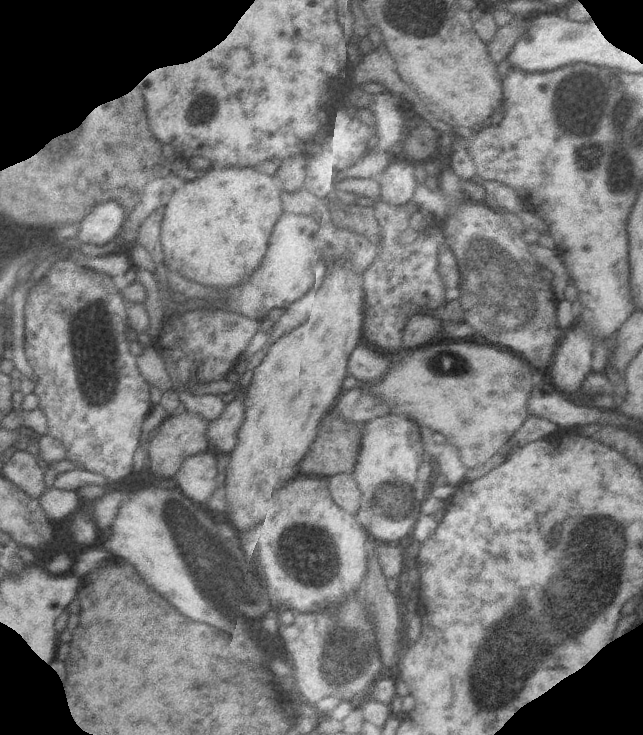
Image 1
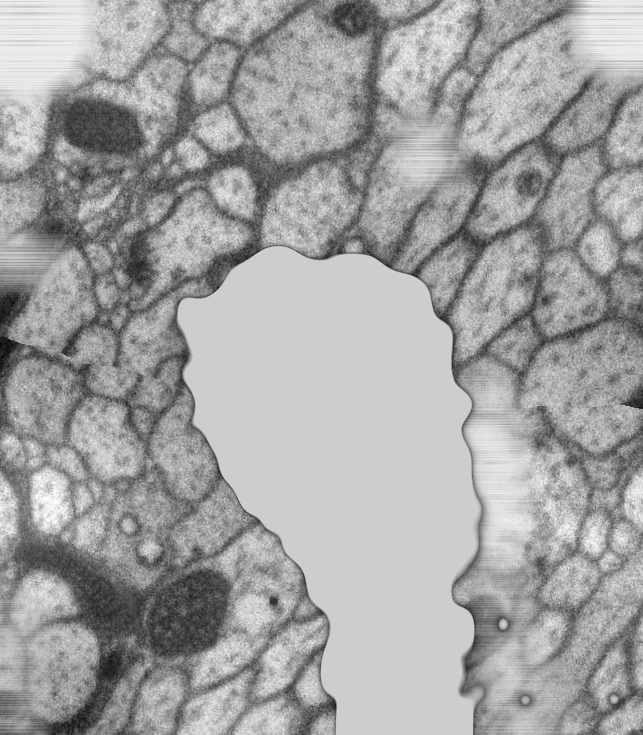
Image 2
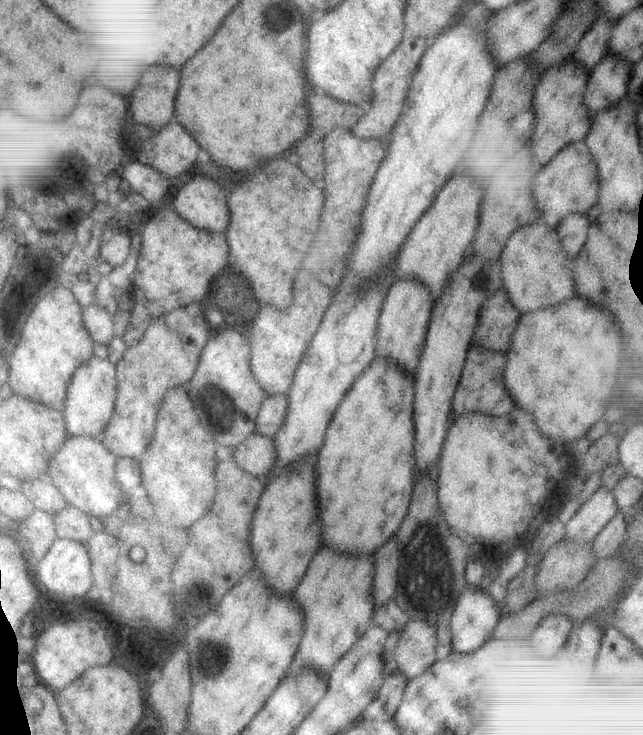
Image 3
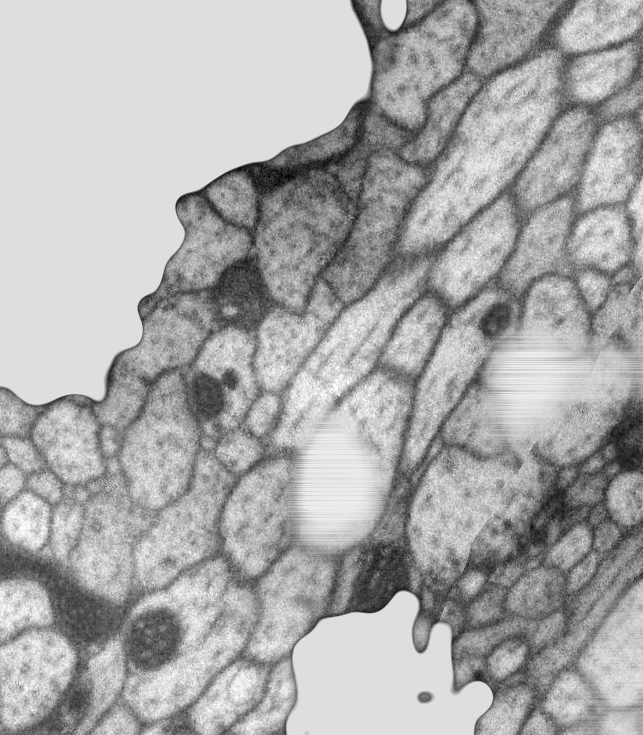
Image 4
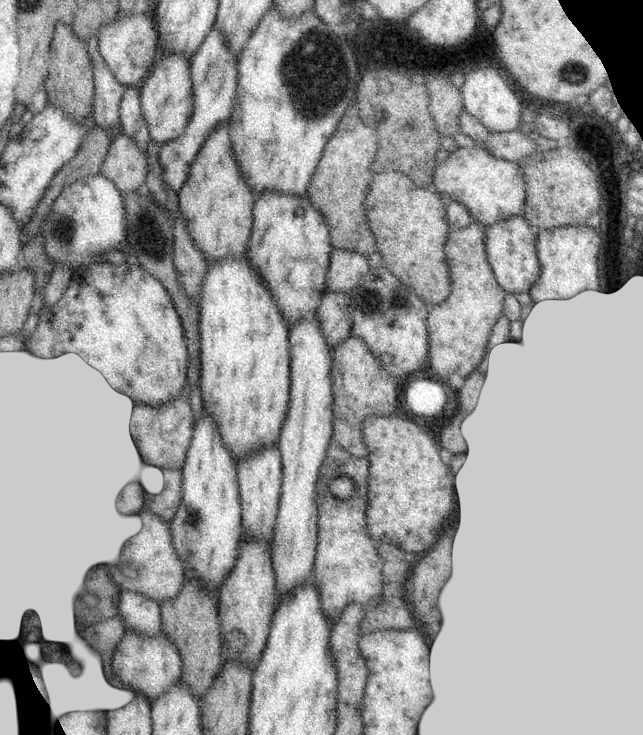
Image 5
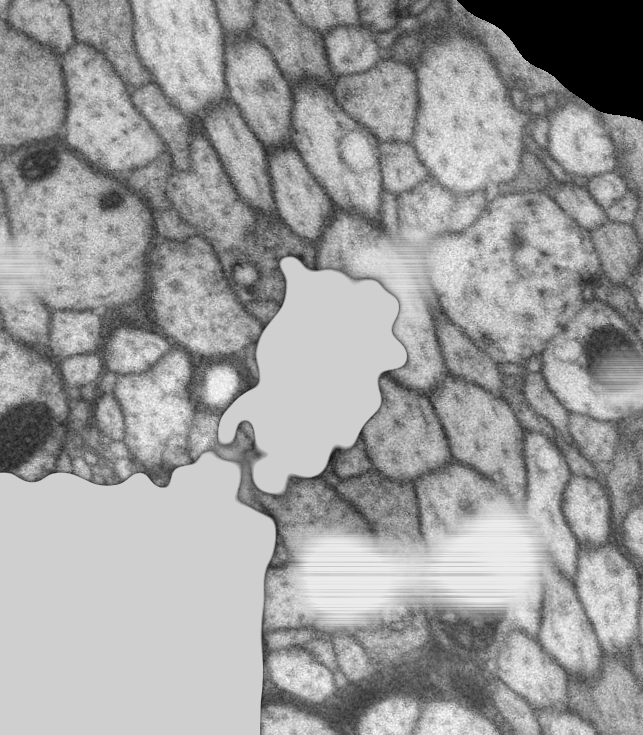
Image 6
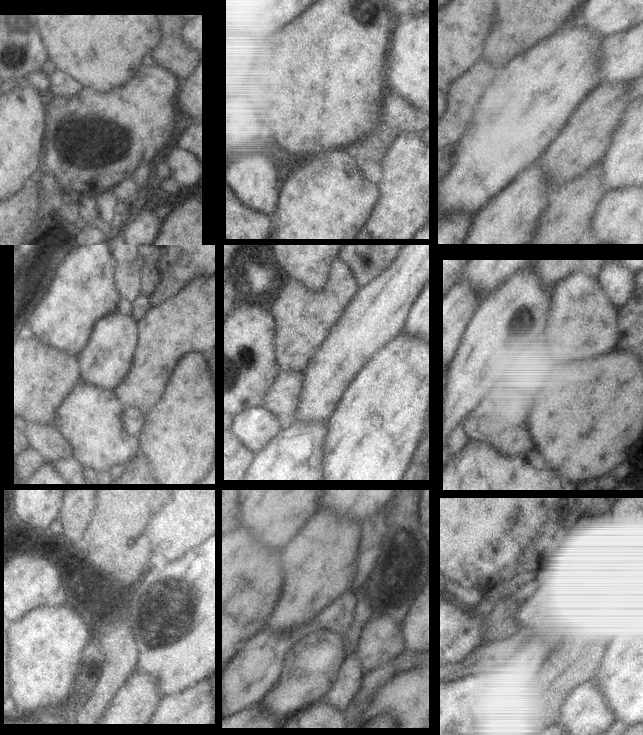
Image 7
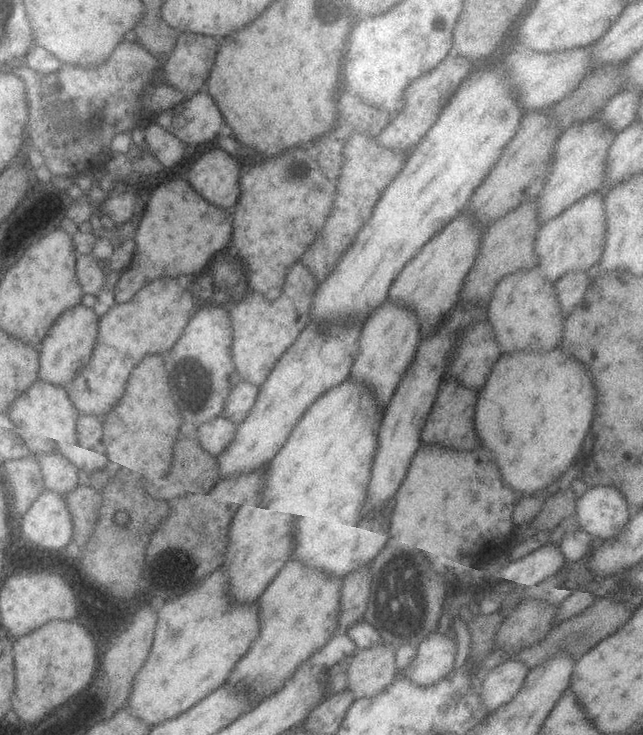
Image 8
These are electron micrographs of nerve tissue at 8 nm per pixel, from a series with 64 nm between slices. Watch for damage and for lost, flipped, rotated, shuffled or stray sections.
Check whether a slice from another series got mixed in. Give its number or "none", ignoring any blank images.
1

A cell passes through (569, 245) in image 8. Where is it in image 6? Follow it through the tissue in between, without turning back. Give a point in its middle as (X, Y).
(320, 0)

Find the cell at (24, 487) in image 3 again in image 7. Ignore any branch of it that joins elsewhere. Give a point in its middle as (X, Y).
(48, 443)

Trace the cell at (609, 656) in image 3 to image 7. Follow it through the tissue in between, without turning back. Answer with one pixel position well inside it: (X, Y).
(584, 714)

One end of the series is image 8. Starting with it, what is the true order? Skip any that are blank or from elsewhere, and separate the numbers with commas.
8, 3, 4, 7, 5, 2, 6

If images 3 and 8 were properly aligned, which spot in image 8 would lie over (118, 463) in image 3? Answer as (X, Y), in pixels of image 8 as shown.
(86, 417)

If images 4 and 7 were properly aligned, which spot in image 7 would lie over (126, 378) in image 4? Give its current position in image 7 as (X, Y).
(145, 360)

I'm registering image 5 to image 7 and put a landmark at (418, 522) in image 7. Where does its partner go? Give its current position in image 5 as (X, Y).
(158, 279)

